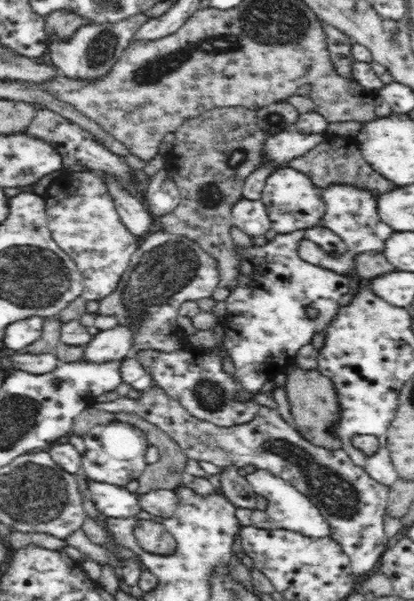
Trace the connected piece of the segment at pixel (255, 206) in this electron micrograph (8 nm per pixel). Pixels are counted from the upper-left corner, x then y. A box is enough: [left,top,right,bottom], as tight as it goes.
[232,198,272,237]

